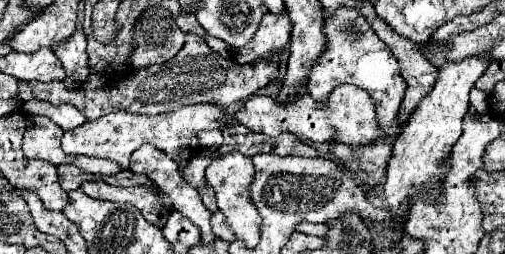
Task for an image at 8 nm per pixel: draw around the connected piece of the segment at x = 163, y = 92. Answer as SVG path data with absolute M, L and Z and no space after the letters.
M187 34L185 46L179 50L173 62L165 62L161 66L149 66L143 70L133 70L129 76L119 78L113 86L105 86L101 90L67 90L61 82L19 82L19 98L21 100L47 100L55 104L73 104L83 112L85 118L97 120L103 114L111 112L133 112L133 114L163 114L171 112L185 104L197 102L217 102L221 106L229 106L231 102L243 100L257 92L259 88L275 82L277 78L279 56L271 62L259 62L255 66L239 66L233 60L223 58L213 52L205 40L197 34Z

